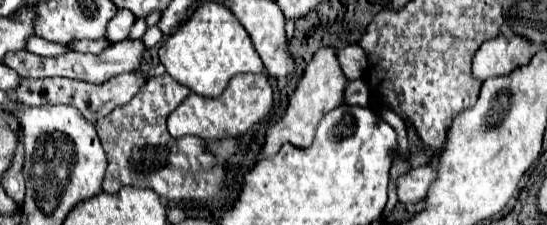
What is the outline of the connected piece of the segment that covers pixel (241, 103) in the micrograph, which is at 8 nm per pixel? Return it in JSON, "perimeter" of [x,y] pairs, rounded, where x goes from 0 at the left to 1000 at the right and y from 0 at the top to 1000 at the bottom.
{"perimeter":[[[433,329],[415,373],[400,436],[375,436],[364,418],[346,418],[305,524],[305,587],[320,613],[327,604],[364,604],[371,622],[404,622],[437,604],[463,551],[481,533],[499,480],[499,400],[492,382],[488,329]]]}

